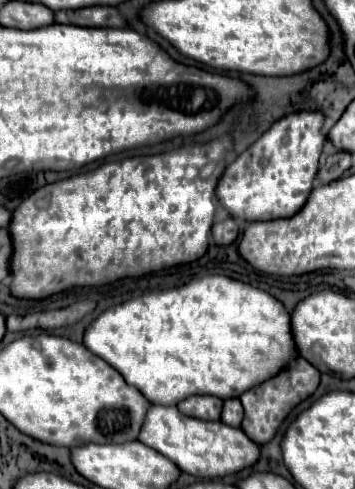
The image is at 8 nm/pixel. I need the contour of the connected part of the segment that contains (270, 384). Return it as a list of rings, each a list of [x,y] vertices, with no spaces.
[[[297,357],[293,365],[281,369],[277,375],[263,381],[261,385],[247,389],[239,397],[243,407],[245,407],[245,417],[243,417],[243,423],[241,423],[243,433],[255,443],[267,443],[275,435],[277,427],[287,417],[287,413],[297,403],[307,399],[317,389],[317,385],[319,385],[319,371],[311,363],[307,363],[303,357]]]

